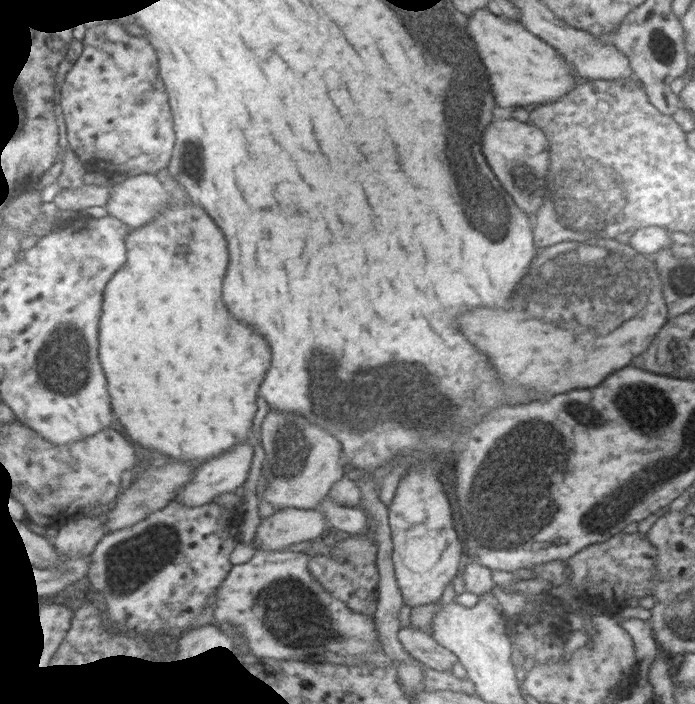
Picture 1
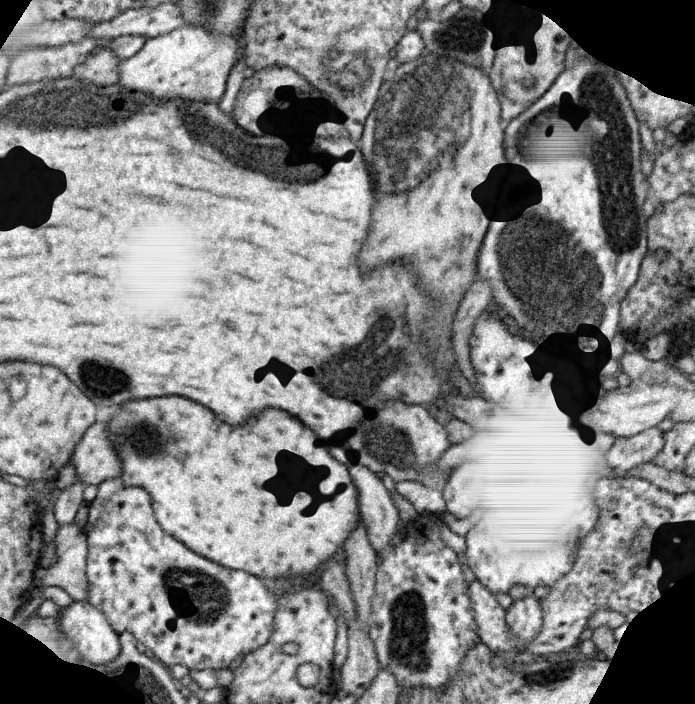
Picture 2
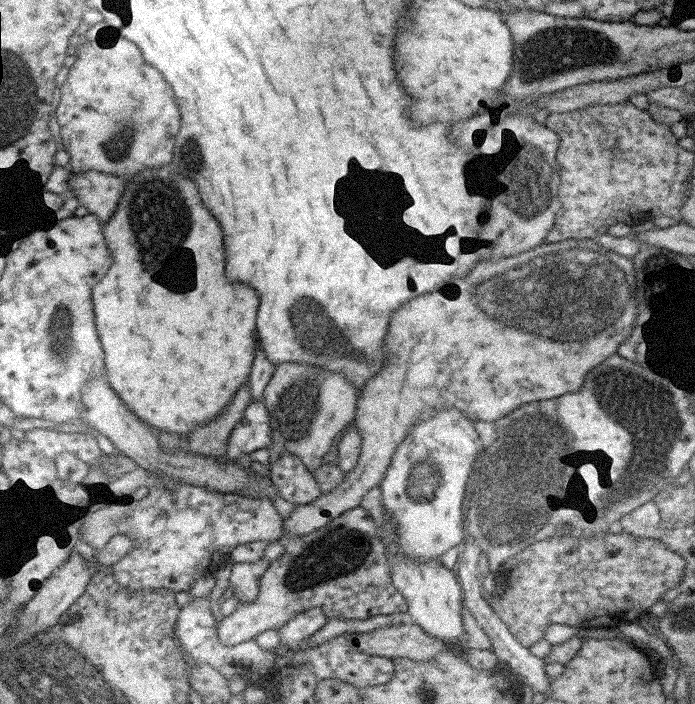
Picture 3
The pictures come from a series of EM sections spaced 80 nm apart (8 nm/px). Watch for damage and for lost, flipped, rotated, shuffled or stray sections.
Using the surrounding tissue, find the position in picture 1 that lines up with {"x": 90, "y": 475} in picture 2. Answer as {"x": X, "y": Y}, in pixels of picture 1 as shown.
{"x": 105, "y": 201}

